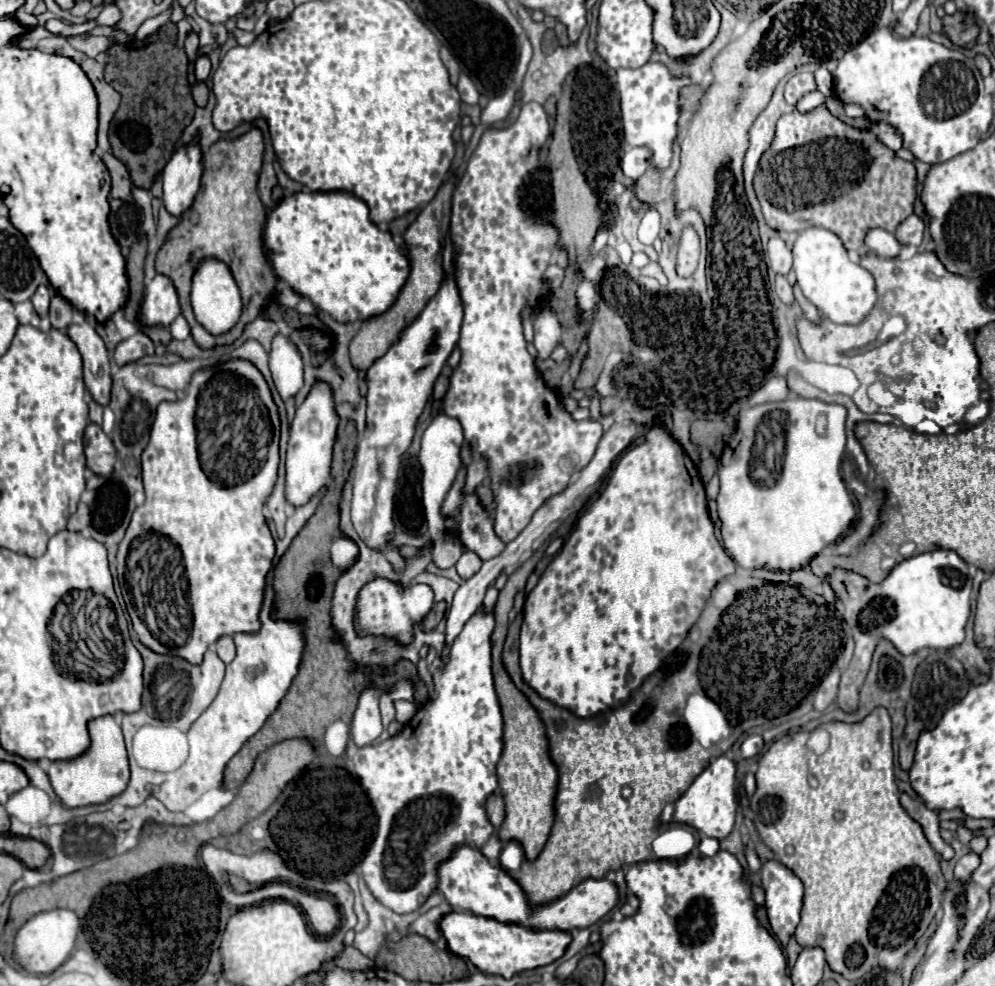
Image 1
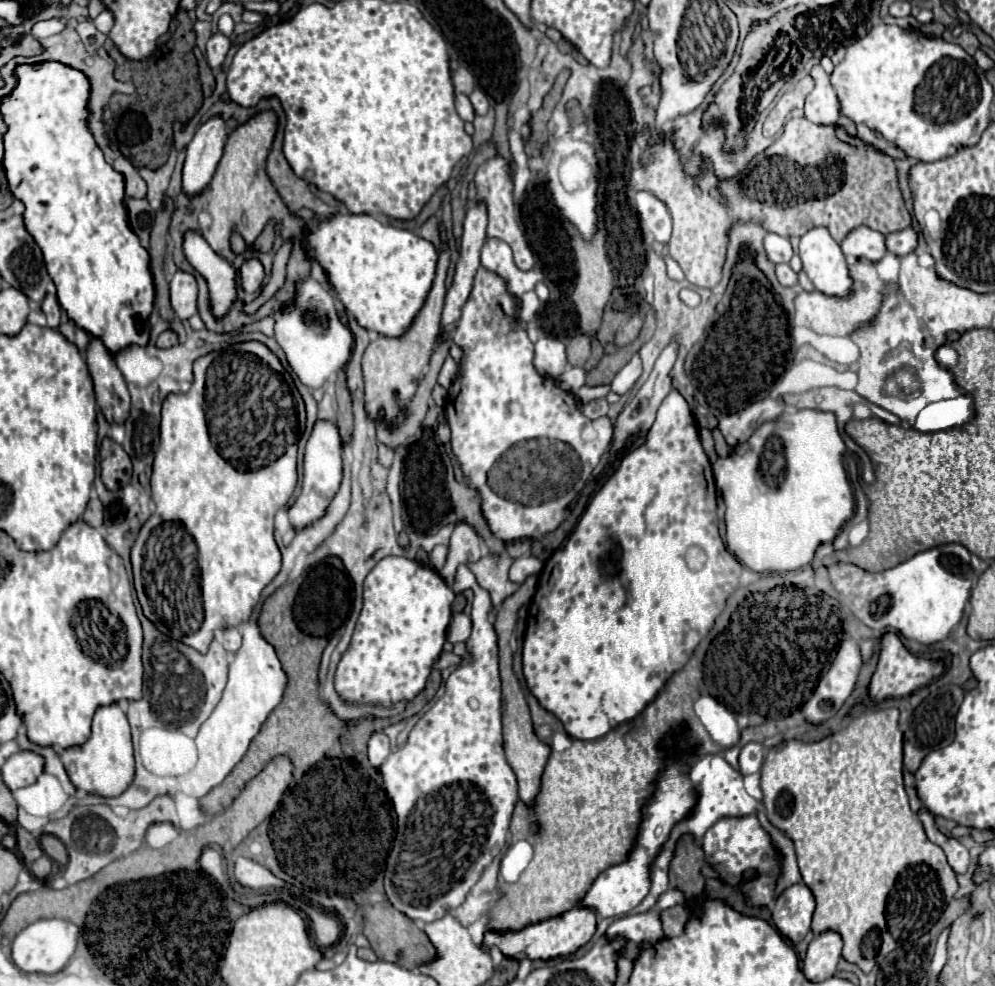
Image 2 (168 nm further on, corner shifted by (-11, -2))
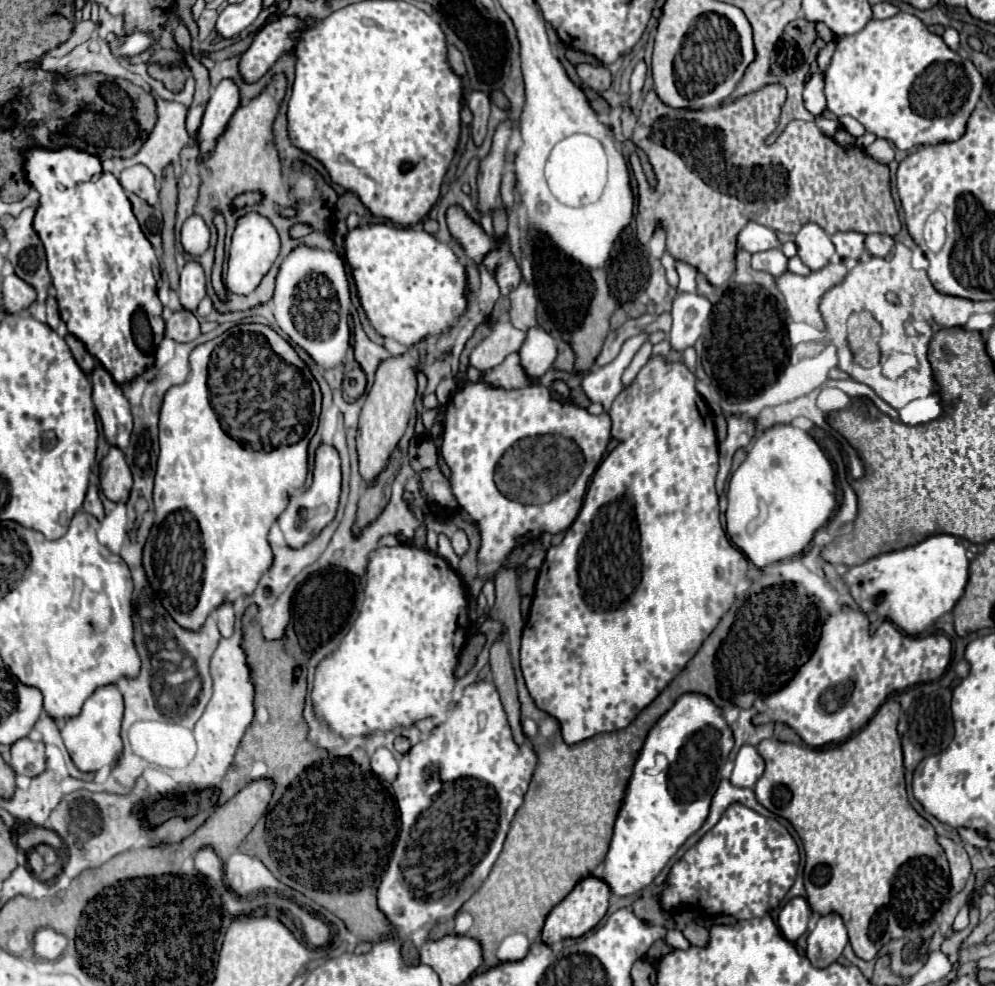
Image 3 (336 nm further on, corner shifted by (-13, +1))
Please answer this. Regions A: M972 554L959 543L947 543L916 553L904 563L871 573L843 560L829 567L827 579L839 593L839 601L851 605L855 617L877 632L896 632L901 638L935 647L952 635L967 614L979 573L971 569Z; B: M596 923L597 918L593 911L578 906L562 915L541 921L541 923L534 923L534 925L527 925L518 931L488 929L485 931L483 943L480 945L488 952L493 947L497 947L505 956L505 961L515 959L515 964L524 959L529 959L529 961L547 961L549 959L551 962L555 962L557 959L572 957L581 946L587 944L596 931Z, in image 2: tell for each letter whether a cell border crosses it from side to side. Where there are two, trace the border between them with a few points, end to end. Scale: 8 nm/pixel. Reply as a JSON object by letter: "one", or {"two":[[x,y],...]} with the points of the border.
{"A":"one","B":"one"}

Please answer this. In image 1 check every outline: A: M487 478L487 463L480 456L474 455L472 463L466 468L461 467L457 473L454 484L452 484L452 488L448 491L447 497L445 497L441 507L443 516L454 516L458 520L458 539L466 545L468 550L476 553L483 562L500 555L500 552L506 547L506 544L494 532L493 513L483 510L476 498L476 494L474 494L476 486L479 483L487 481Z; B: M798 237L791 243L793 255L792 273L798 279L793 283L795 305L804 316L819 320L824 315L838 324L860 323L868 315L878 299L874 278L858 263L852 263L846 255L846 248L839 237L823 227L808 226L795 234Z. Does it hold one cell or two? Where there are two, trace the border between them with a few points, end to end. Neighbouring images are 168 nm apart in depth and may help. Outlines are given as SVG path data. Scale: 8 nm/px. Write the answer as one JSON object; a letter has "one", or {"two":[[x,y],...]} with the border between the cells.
{"A":{"two":[[465,468],[461,492],[464,495],[473,493]]},"B":{"two":[[796,282],[801,292],[821,314]]}}

